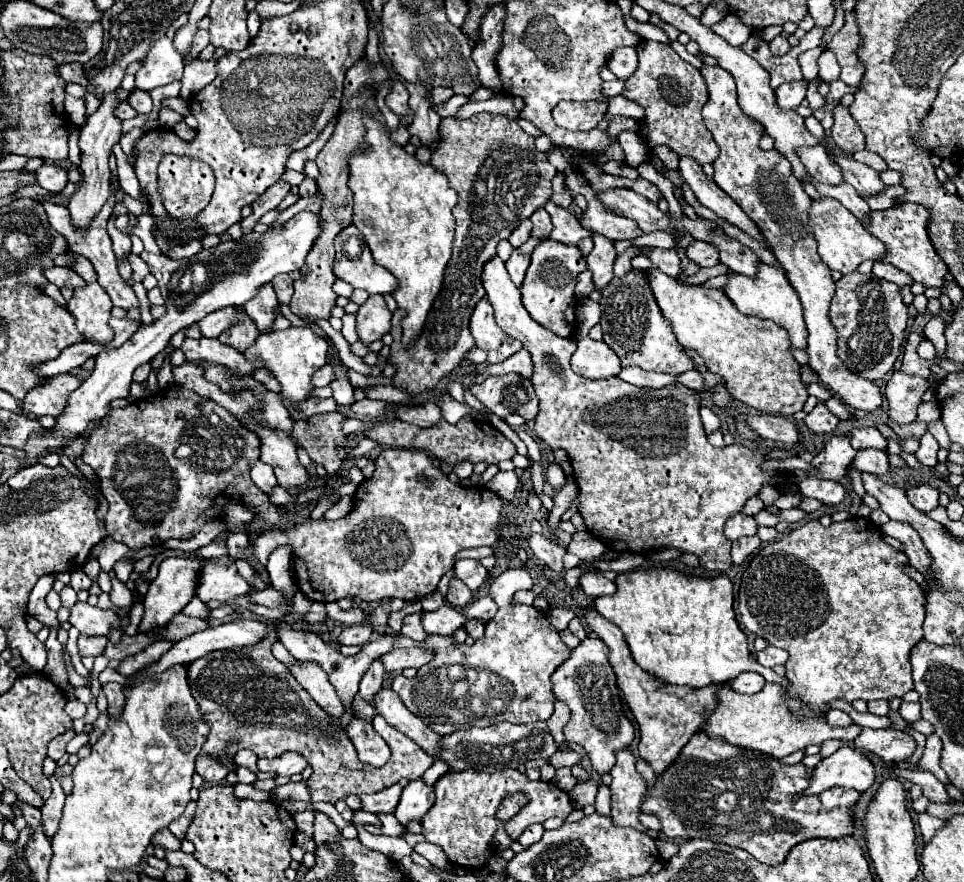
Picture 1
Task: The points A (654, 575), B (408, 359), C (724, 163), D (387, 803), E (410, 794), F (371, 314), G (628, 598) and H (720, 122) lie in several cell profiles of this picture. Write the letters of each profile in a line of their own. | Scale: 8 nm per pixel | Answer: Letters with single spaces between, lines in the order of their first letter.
A G
B
C H
D
E
F

